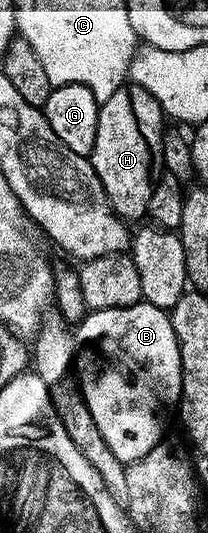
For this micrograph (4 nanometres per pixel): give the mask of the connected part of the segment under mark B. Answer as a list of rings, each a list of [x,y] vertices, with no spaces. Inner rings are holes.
[[[141,301],[125,308],[109,308],[108,310],[92,310],[83,317],[83,321],[74,327],[74,338],[77,343],[77,353],[75,355],[74,369],[77,371],[79,387],[83,392],[84,402],[88,405],[90,415],[97,424],[98,431],[105,438],[109,446],[109,451],[113,452],[117,460],[124,464],[130,464],[141,460],[148,452],[159,443],[164,437],[163,417],[167,414],[167,409],[174,407],[178,403],[183,392],[183,377],[181,376],[181,352],[177,344],[177,336],[173,332],[171,315],[166,310],[157,308],[153,304]]]

